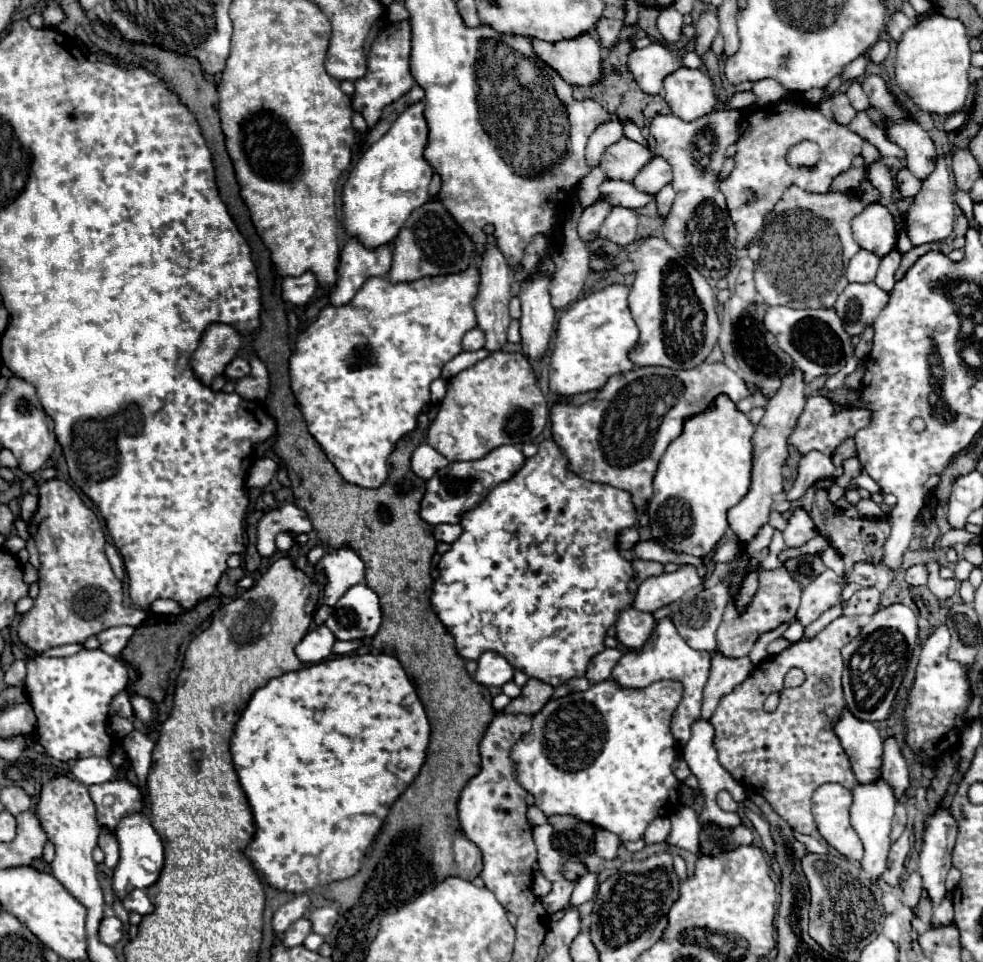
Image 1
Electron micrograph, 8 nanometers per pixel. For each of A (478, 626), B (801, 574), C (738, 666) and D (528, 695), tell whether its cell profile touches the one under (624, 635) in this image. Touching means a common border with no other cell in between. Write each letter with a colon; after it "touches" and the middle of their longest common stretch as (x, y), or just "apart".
A: touches (618, 611)
B: apart
C: apart
D: apart

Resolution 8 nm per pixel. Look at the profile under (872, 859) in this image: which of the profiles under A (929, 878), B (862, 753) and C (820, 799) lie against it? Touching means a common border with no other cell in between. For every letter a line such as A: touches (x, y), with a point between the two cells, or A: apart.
A: apart
B: touches (868, 781)
C: touches (854, 829)

